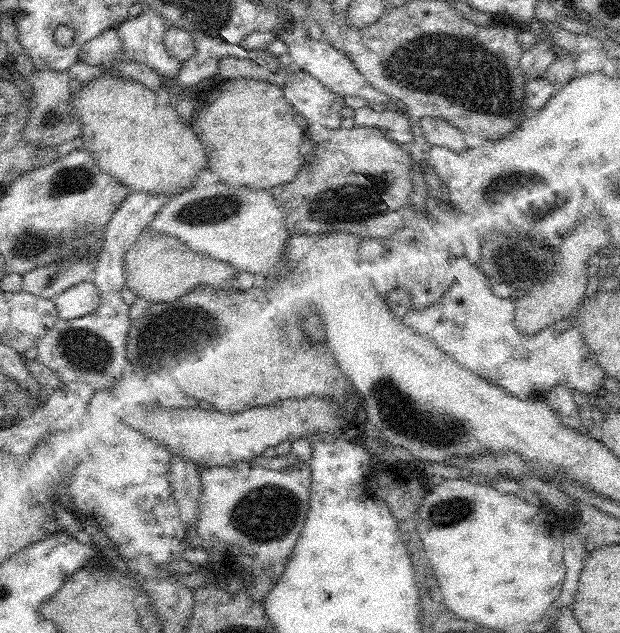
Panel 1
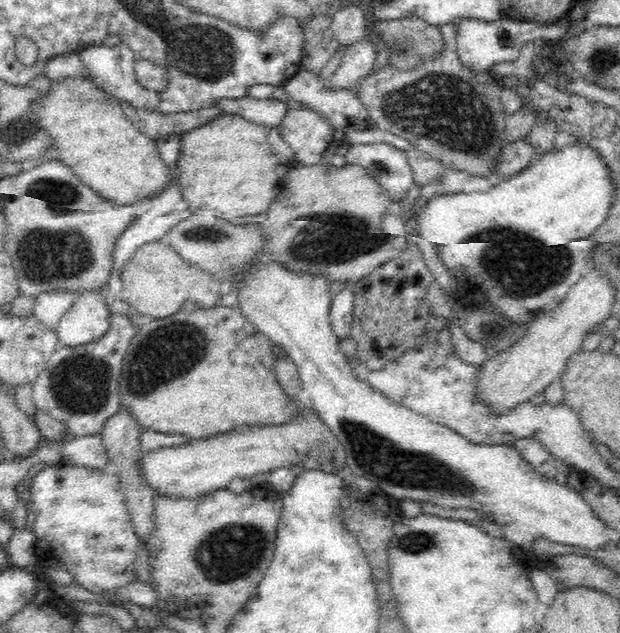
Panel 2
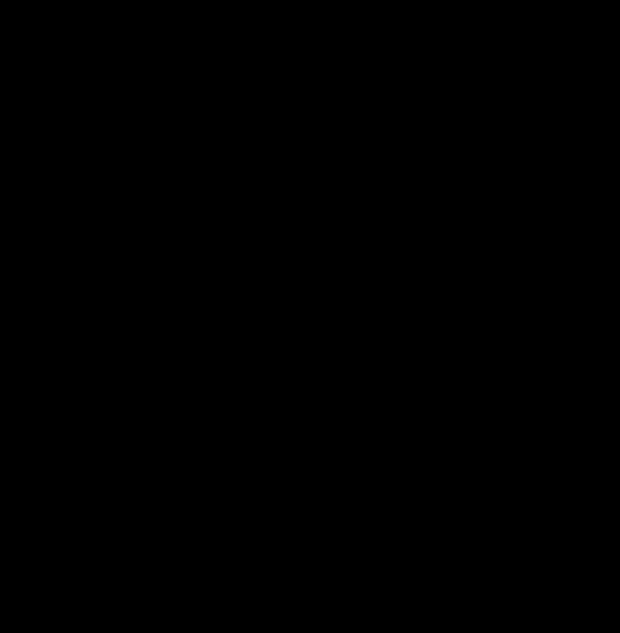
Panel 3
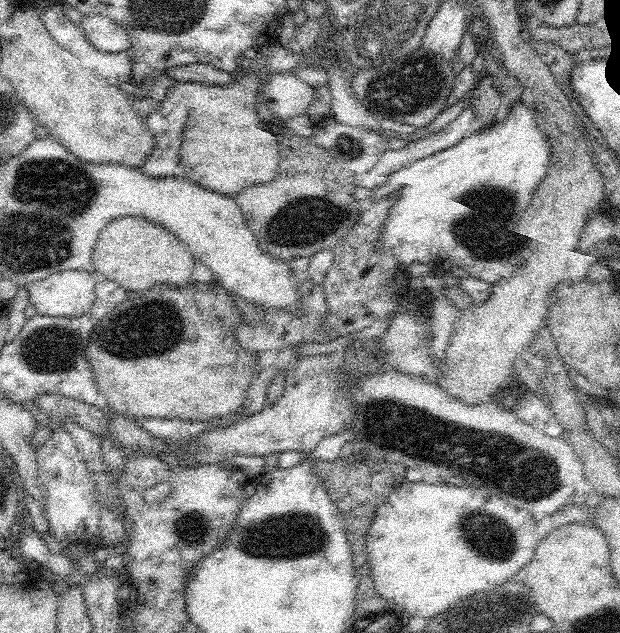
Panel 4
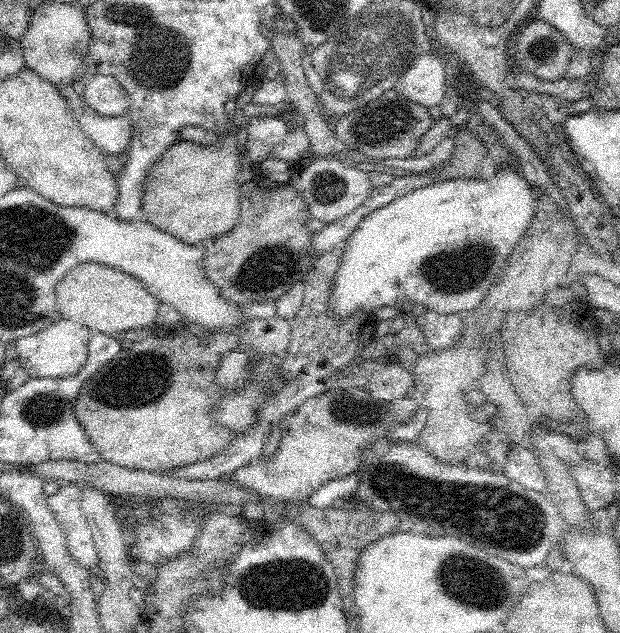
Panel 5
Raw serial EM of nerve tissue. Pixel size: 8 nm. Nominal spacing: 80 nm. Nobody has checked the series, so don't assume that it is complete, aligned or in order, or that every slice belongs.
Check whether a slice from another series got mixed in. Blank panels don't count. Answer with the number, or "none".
none

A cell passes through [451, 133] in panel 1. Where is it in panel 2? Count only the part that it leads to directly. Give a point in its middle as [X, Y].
[427, 169]

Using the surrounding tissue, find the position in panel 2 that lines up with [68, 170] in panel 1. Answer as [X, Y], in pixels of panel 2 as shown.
[48, 181]

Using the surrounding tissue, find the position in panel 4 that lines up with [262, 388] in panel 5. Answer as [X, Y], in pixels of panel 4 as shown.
[266, 344]

